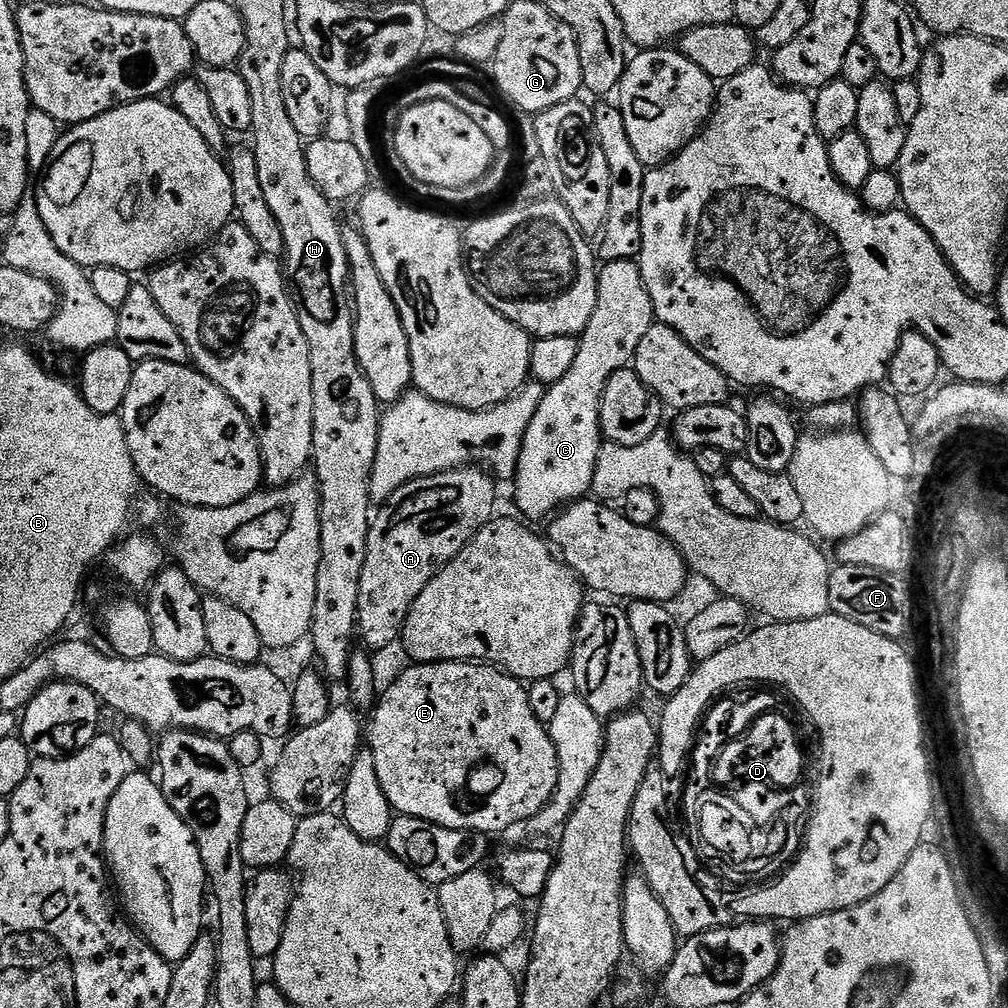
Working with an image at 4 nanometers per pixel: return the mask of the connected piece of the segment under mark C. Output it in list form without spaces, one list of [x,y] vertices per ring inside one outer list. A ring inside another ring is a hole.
[[[636,260],[607,261],[599,269],[596,281],[598,302],[594,306],[594,314],[590,314],[586,330],[578,337],[578,352],[574,362],[558,382],[547,385],[542,402],[538,410],[534,410],[534,418],[530,418],[526,434],[522,438],[514,485],[516,484],[516,504],[521,512],[519,515],[529,516],[524,517],[529,521],[540,520],[543,516],[551,517],[568,505],[585,499],[592,492],[594,470],[602,447],[600,403],[606,390],[606,382],[610,382],[610,374],[629,367],[635,361],[638,342],[642,342],[646,330],[650,330],[654,323],[650,294],[642,282],[640,265]]]

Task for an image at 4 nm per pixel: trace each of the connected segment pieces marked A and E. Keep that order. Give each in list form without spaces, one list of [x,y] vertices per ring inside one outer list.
[[[483,467],[451,468],[433,476],[423,476],[404,484],[371,517],[368,525],[366,566],[362,566],[362,586],[358,586],[356,626],[363,647],[388,648],[401,639],[410,606],[426,586],[488,525],[496,512],[497,481]]]
[[[447,660],[437,664],[413,663],[388,689],[383,689],[371,713],[372,725],[366,728],[366,744],[372,749],[374,763],[378,770],[378,780],[382,782],[382,790],[390,802],[393,813],[424,819],[438,826],[453,828],[456,831],[476,831],[494,834],[504,832],[507,828],[523,825],[530,817],[538,814],[547,806],[555,794],[559,782],[559,758],[549,729],[534,714],[530,706],[527,687],[515,676],[493,665],[466,660]]]

